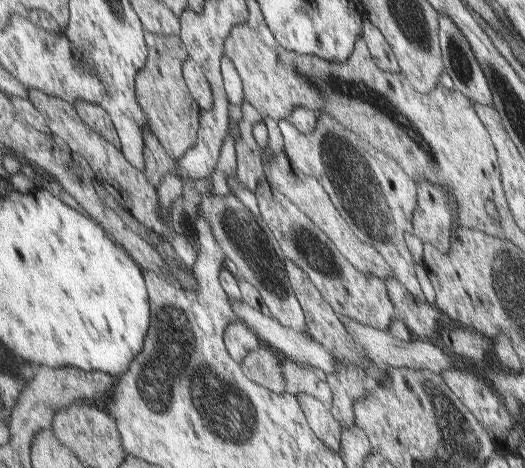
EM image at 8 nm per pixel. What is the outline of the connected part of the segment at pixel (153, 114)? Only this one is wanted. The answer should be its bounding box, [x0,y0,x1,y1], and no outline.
[136,31,201,159]

